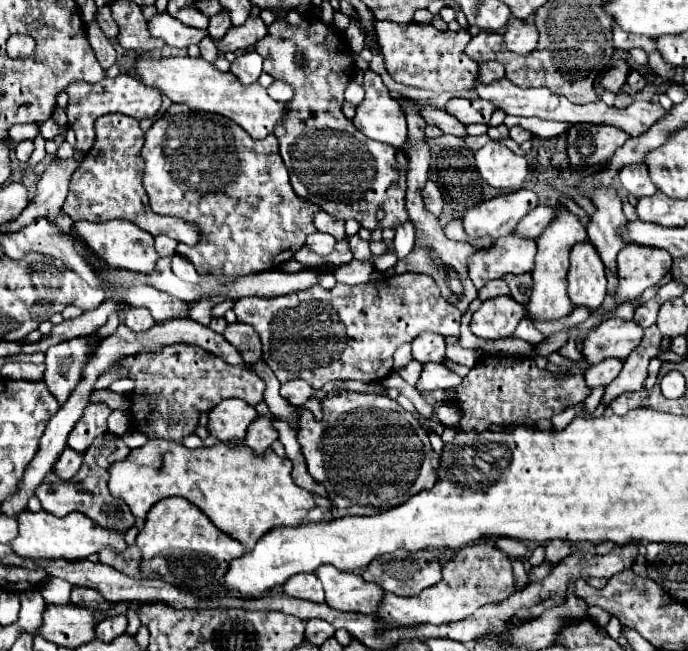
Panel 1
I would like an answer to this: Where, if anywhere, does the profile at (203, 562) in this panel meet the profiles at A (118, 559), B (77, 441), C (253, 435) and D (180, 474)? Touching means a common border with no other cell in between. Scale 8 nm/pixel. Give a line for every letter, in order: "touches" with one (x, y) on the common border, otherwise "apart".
A: touches (140, 560)
B: apart
C: apart
D: touches (201, 512)

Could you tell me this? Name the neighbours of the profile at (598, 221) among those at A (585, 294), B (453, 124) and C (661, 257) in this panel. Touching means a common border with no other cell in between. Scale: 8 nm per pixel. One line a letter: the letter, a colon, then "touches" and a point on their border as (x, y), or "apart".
A: touches (603, 264)
B: apart
C: touches (616, 268)

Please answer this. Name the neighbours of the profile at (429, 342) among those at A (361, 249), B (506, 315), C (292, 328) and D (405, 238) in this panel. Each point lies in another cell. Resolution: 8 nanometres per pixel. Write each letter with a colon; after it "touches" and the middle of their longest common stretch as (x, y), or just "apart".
A: apart
B: apart
C: touches (429, 331)
D: apart

